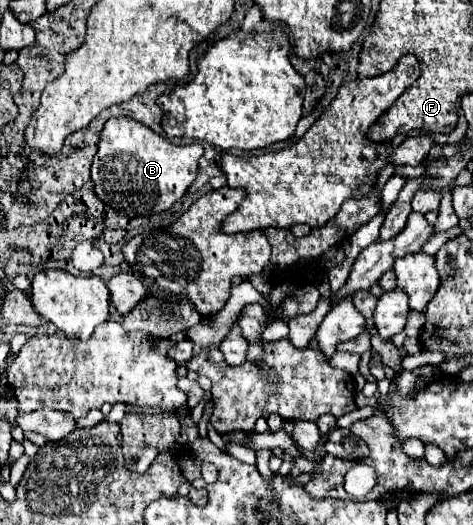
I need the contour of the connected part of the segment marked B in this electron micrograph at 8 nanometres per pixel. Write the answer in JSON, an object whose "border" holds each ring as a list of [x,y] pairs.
{"border":[[[112,117],[106,121],[98,153],[92,163],[92,181],[96,195],[114,211],[128,217],[150,217],[170,209],[192,185],[198,175],[202,145],[172,145],[146,125],[128,117]]]}

